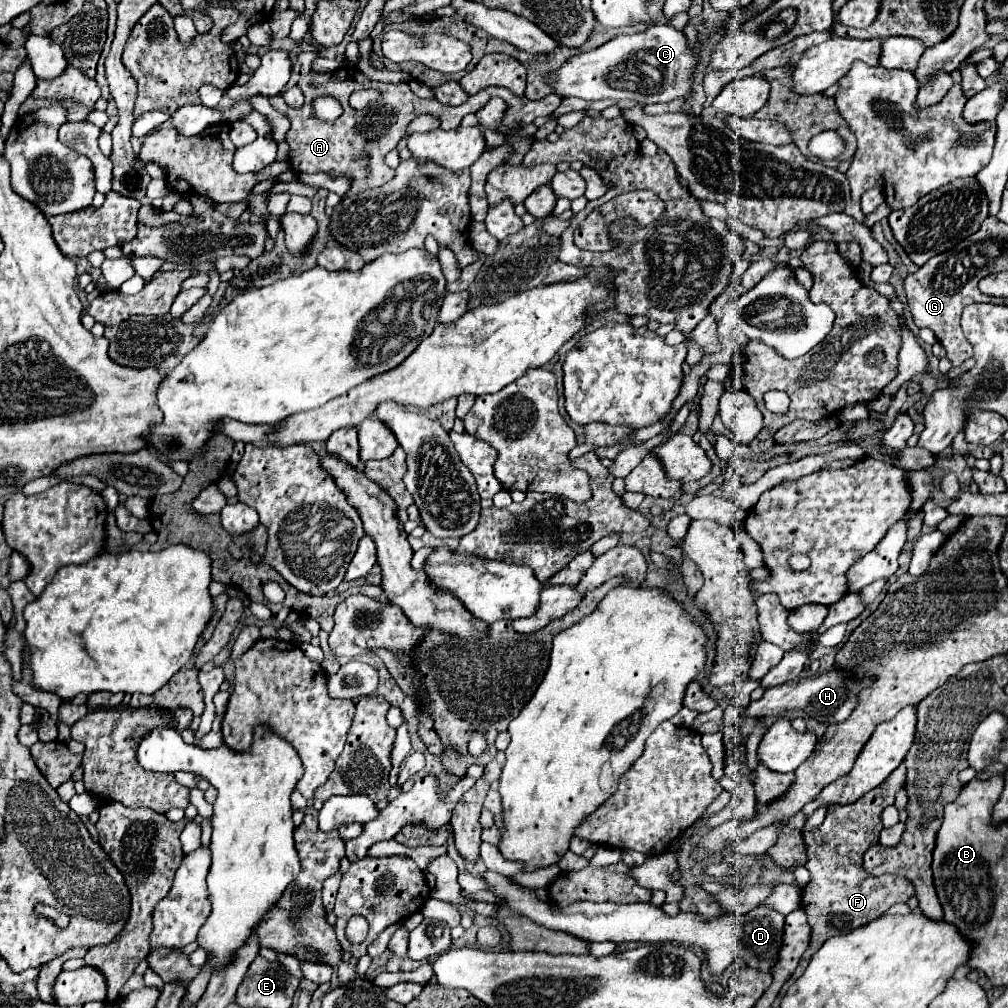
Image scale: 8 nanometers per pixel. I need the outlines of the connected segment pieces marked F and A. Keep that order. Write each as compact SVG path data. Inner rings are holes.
M904 763L896 767L896 771L880 783L876 789L868 791L864 797L860 797L856 803L850 805L832 805L828 807L826 819L820 827L812 831L802 831L804 841L808 845L808 871L812 875L812 881L808 887L802 889L802 901L800 907L808 915L808 923L812 927L812 941L806 953L802 955L798 969L790 977L790 981L784 985L788 989L794 979L802 975L806 969L810 957L822 947L822 943L834 935L850 933L878 917L882 917L892 905L906 903L914 895L914 885L910 885L906 879L898 875L882 875L872 877L862 867L862 855L866 847L878 843L878 835L882 829L880 813L884 807L894 805L894 795L900 787L904 787L906 781L906 767Z
M346 69L340 71L332 71L332 73L308 73L298 81L298 87L302 89L306 103L302 109L290 109L282 97L274 97L270 99L272 107L276 107L278 111L282 111L284 115L288 115L292 127L286 135L286 143L290 145L290 153L288 153L288 163L294 169L296 175L302 173L328 173L334 171L336 177L338 175L352 175L352 187L348 191L348 195L356 195L360 191L366 189L374 189L374 187L382 187L384 183L388 183L394 177L394 169L390 169L388 165L384 165L384 157L388 151L396 149L398 141L406 135L406 127L410 125L410 121L416 117L416 113L428 113L440 119L442 129L458 129L460 121L464 115L468 113L476 113L478 109L482 109L488 99L486 99L486 89L482 93L478 93L476 97L470 97L464 105L460 107L446 107L442 103L438 103L436 99L420 99L416 97L410 87L406 83L402 85L386 85L386 83L378 83L378 81L366 81L360 83L360 89L364 87L374 87L380 91L380 105L392 107L392 109L352 109L348 103L348 95L346 93ZM320 95L328 95L334 97L340 105L342 105L342 115L336 121L320 121L314 115L314 107L312 103L320 97ZM362 151L366 151L368 155L368 163L362 165L362 159L358 159L358 155L362 155Z

